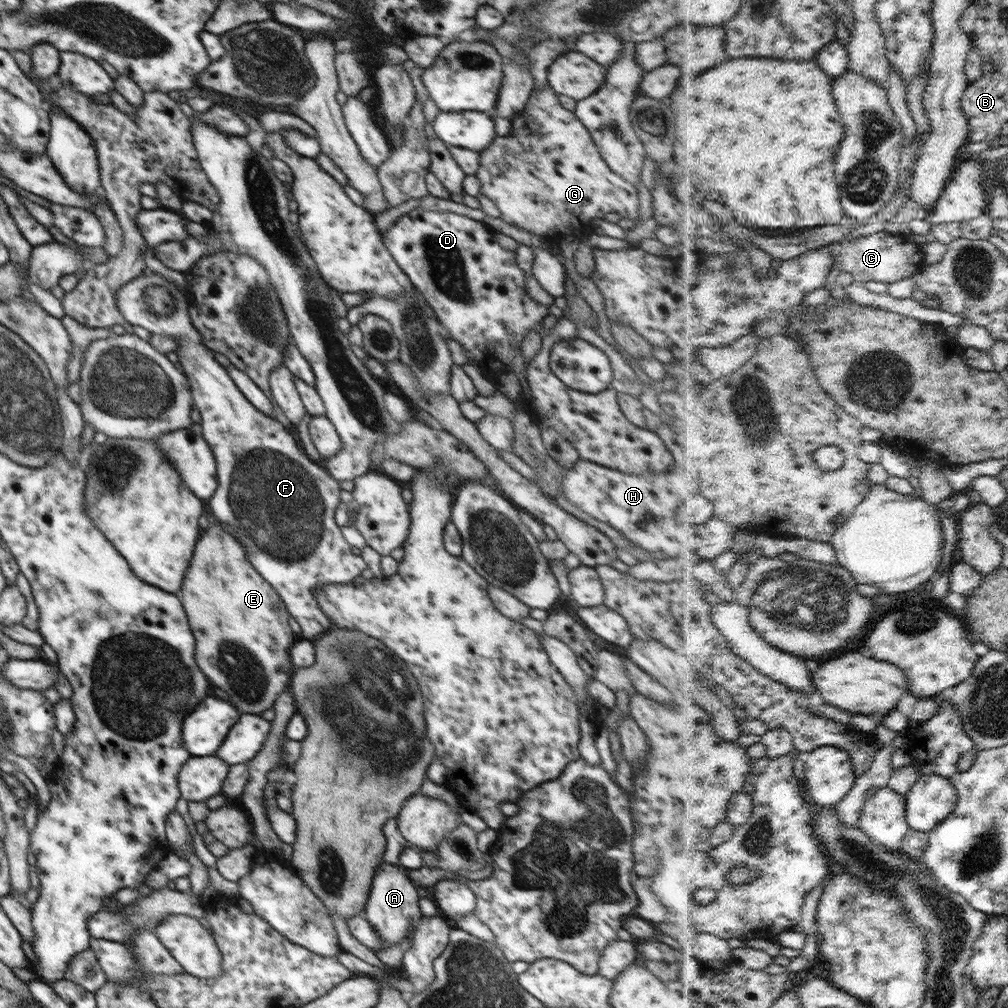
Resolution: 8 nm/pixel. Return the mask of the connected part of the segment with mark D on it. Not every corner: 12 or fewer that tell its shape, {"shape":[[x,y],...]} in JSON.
{"shape":[[401,216],[382,234],[467,362],[512,368],[553,307],[485,223]]}

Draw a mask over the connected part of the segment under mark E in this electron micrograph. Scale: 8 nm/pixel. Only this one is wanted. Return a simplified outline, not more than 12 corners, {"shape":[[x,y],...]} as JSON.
{"shape":[[211,514],[179,598],[240,712],[288,689],[289,612]]}

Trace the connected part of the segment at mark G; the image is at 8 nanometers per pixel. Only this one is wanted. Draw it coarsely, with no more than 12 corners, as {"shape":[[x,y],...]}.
{"shape":[[552,87],[480,153],[504,222],[560,239],[636,187]]}

